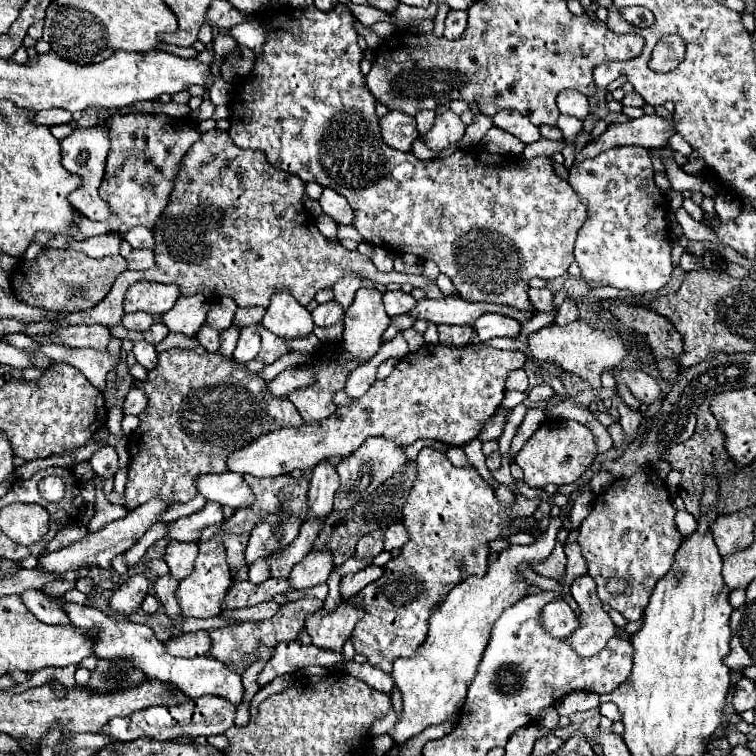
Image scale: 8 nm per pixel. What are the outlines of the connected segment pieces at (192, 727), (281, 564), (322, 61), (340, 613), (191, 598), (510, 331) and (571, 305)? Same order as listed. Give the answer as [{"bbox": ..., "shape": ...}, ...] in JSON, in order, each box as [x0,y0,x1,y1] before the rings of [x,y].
[{"bbox":[101,697,237,741],"shape":[[[199,697],[191,699],[181,705],[171,705],[171,707],[149,707],[139,713],[133,713],[131,717],[115,717],[111,719],[101,733],[111,735],[117,741],[135,741],[141,737],[147,739],[157,739],[157,741],[171,741],[179,737],[211,737],[211,735],[221,735],[235,723],[235,711],[237,705],[231,705],[231,701],[223,697]]]},{"bbox":[269,521,323,577],"shape":[[[307,521],[307,523],[303,523],[297,539],[289,547],[285,547],[285,549],[281,549],[281,551],[277,551],[277,553],[273,553],[269,557],[271,577],[289,577],[293,565],[299,563],[311,551],[313,541],[319,535],[321,527],[323,527],[323,521]]]},{"bbox":[205,1,589,311],"shape":[[[213,1],[211,7],[207,9],[205,21],[211,27],[231,29],[231,27],[235,27],[235,25],[239,25],[243,21],[255,19],[255,17],[265,27],[265,43],[263,43],[261,55],[255,57],[255,65],[253,65],[251,73],[245,75],[245,77],[239,77],[233,83],[233,99],[231,99],[231,105],[229,105],[231,107],[231,117],[229,117],[231,129],[229,129],[229,135],[231,135],[231,139],[233,139],[233,143],[237,147],[263,151],[267,155],[267,159],[269,159],[271,165],[277,165],[283,171],[289,171],[289,173],[297,175],[305,183],[307,181],[317,181],[319,185],[331,187],[337,193],[341,193],[349,201],[349,205],[353,207],[353,211],[355,211],[353,227],[359,231],[359,235],[367,243],[377,245],[377,247],[385,247],[393,255],[413,253],[413,255],[417,255],[423,261],[427,261],[427,259],[433,257],[433,261],[437,263],[437,267],[441,269],[441,273],[445,273],[453,281],[459,297],[463,297],[465,301],[501,303],[501,305],[517,307],[521,311],[529,311],[531,301],[527,297],[527,291],[529,291],[527,281],[531,277],[549,279],[549,277],[559,277],[559,275],[565,275],[567,273],[569,265],[575,261],[573,259],[573,245],[575,245],[577,231],[581,229],[581,225],[585,223],[585,219],[587,219],[589,213],[587,213],[587,205],[579,199],[579,195],[571,189],[571,185],[555,175],[549,157],[537,157],[537,159],[531,159],[531,161],[523,161],[519,157],[509,157],[509,155],[507,157],[491,155],[491,153],[487,153],[483,149],[463,149],[463,151],[455,151],[451,157],[421,161],[421,159],[417,159],[411,153],[401,153],[397,149],[391,149],[381,139],[381,133],[379,133],[379,117],[375,113],[375,97],[367,89],[365,77],[363,77],[363,73],[359,69],[363,51],[357,45],[357,33],[355,33],[355,27],[353,27],[355,17],[347,9],[347,5],[337,3],[331,11],[319,11],[315,5],[307,5],[307,7],[277,7],[277,9],[265,9],[265,11],[255,13],[255,15],[243,15],[229,1]]]},{"bbox":[305,603,363,651],"shape":[[[339,603],[333,611],[319,609],[311,613],[305,621],[305,631],[311,635],[315,647],[341,651],[359,617],[363,617],[363,609],[359,609],[359,605]]]},{"bbox":[175,535,233,619],"shape":[[[215,535],[209,541],[201,541],[193,573],[187,575],[183,581],[179,581],[179,587],[175,591],[175,597],[177,597],[179,605],[181,605],[183,617],[197,617],[197,619],[217,617],[221,613],[223,597],[227,595],[227,589],[231,587],[233,581],[229,565],[225,561],[225,545],[223,545],[221,537]]]},{"bbox":[473,313,521,341],"shape":[[[497,313],[481,315],[473,327],[481,341],[487,341],[493,337],[517,337],[521,333],[519,321],[505,315],[497,315]]]},{"bbox":[555,299,579,325],"shape":[[[567,299],[567,301],[561,305],[561,309],[559,309],[559,315],[557,315],[555,323],[559,323],[559,325],[567,325],[567,323],[575,321],[577,317],[579,317],[577,303],[575,303],[573,299]]]}]

